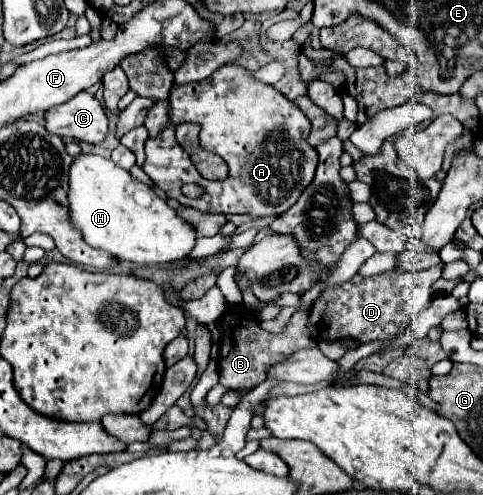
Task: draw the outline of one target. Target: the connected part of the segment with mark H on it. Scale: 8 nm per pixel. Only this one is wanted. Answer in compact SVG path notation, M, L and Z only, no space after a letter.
M95 153L75 155L69 169L67 213L71 225L97 249L133 263L173 263L185 259L195 245L195 231L155 195L135 181L125 169Z

